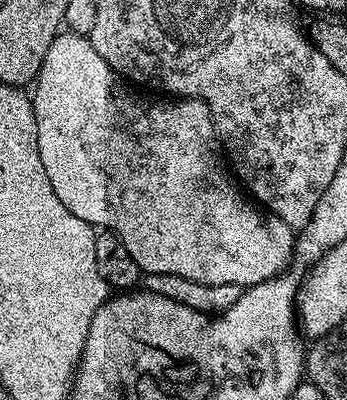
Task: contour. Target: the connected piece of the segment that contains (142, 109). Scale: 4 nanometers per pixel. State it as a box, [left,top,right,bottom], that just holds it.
[31,31,296,287]

